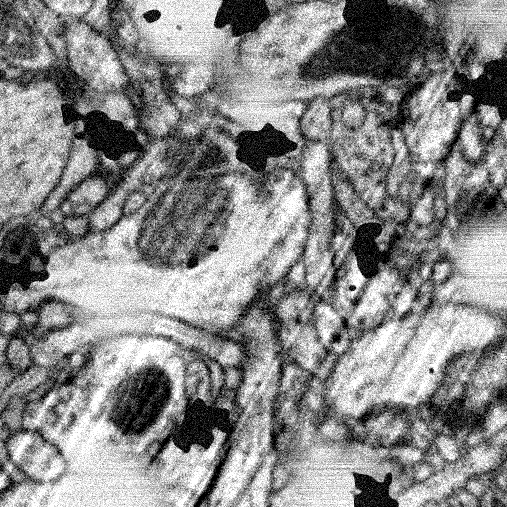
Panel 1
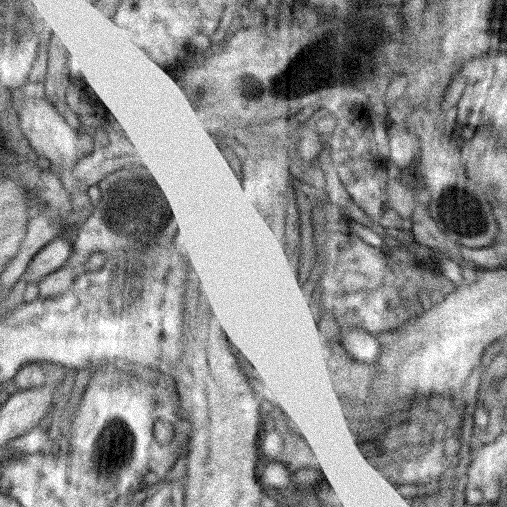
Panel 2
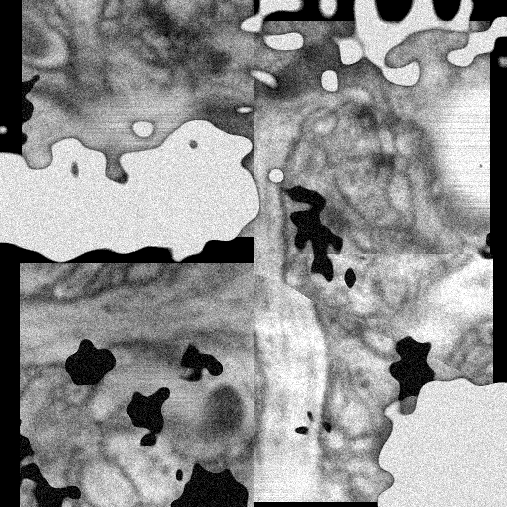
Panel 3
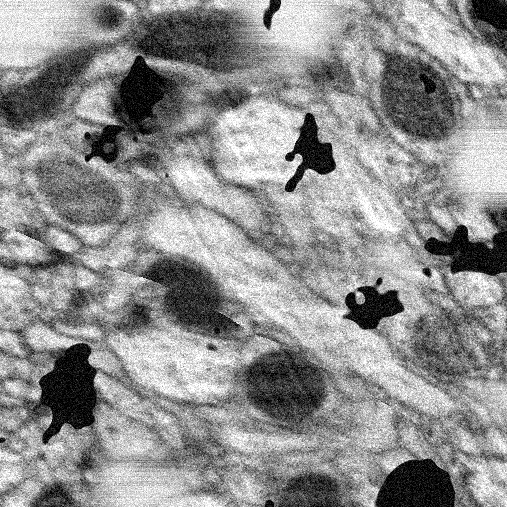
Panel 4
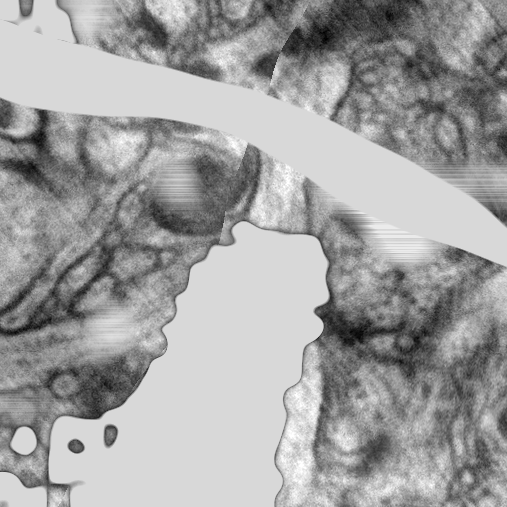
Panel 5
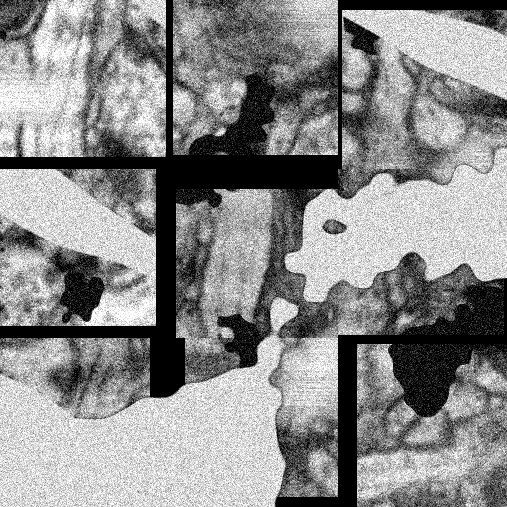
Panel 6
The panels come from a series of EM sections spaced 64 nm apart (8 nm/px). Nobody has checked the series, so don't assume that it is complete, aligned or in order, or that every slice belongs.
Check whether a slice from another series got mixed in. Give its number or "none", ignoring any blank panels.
4

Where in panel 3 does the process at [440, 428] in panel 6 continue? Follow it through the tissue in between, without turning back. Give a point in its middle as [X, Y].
[149, 267]

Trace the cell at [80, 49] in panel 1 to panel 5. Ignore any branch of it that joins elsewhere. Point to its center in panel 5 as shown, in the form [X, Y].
[116, 151]

